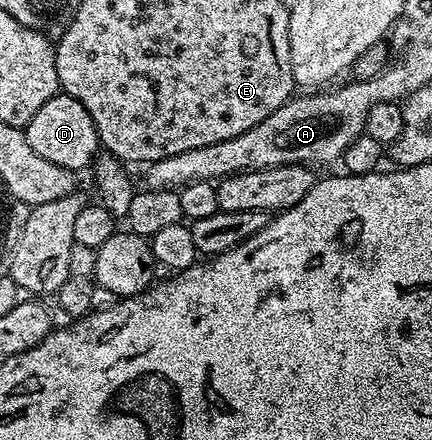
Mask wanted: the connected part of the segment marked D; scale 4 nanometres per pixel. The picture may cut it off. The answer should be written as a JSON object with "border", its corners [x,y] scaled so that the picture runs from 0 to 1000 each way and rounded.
{"border":[[[146,207],[106,225],[106,234],[97,234],[93,250],[79,259],[79,270],[69,270],[53,295],[60,325],[69,325],[69,334],[97,352],[97,361],[116,361],[116,370],[134,370],[134,380],[169,389],[201,386],[234,336],[231,309],[222,302],[218,270],[208,270],[208,252],[199,252],[181,225]]]}

